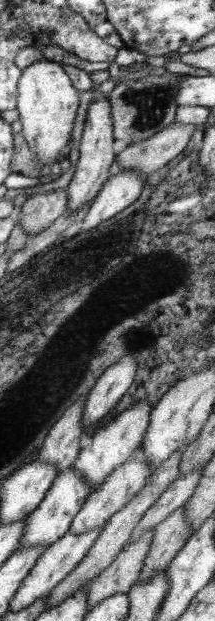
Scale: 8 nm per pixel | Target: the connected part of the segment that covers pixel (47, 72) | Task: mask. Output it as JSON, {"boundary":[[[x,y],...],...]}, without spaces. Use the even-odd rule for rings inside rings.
{"boundary":[[[43,58],[33,62],[23,70],[19,80],[19,97],[16,111],[22,126],[23,138],[34,149],[37,160],[42,165],[52,165],[61,159],[62,152],[67,149],[69,135],[77,117],[79,95],[73,87],[69,75],[63,71],[63,64],[53,58]]]}

